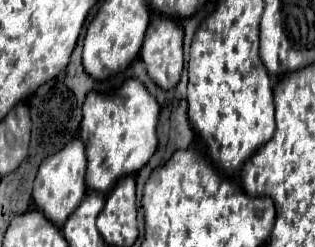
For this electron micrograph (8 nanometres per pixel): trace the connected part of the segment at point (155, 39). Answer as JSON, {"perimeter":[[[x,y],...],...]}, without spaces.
{"perimeter":[[[155,16],[139,56],[157,86],[173,88],[183,72],[183,28],[169,16]]]}

